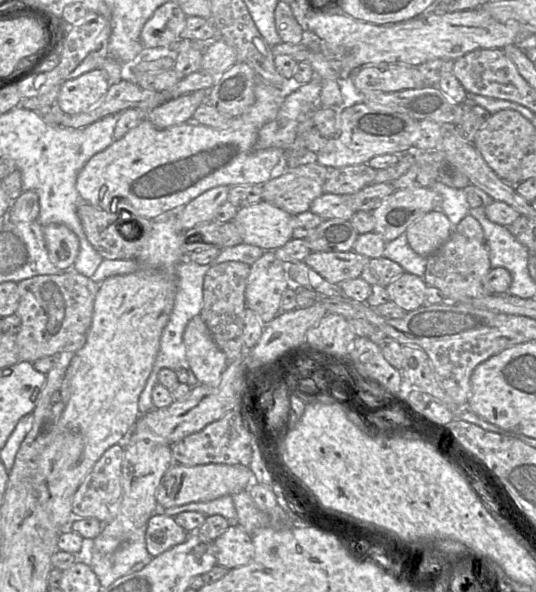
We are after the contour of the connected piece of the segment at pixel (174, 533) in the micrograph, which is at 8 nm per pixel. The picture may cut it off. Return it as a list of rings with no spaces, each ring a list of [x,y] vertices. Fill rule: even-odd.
[[[157,503],[157,511],[150,517],[147,522],[145,542],[146,548],[152,557],[156,557],[171,547],[183,543],[189,534],[175,521],[173,516],[165,515],[164,510],[165,508],[158,508]]]

